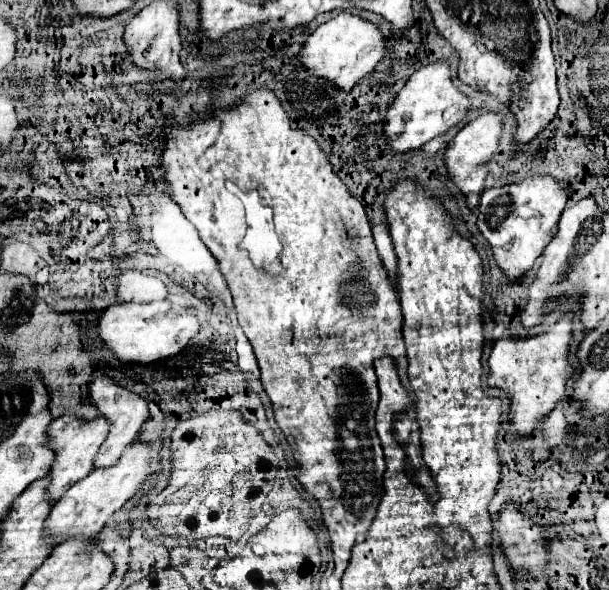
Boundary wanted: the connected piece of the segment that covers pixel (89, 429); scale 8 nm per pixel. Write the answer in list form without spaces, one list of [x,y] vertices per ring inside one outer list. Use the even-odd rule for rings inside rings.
[[[66,413],[66,415],[62,415],[62,417],[58,417],[50,423],[50,429],[48,429],[50,449],[54,451],[54,457],[56,457],[50,465],[50,471],[48,471],[50,483],[48,483],[46,493],[48,493],[50,503],[54,503],[68,487],[72,487],[74,483],[84,479],[94,469],[92,467],[94,455],[98,453],[98,447],[106,439],[108,429],[110,429],[110,423],[106,423],[106,419],[102,419],[102,417],[84,423],[84,421],[80,421],[78,417],[70,415],[70,413]]]

